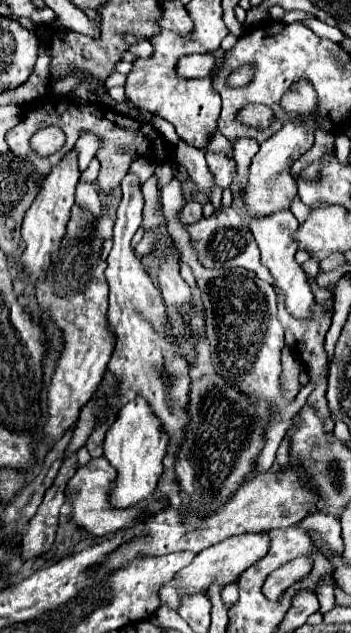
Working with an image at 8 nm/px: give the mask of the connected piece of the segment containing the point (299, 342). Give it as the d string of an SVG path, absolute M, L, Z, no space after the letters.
M277 292L277 306L279 306L277 318L279 318L279 322L281 322L283 330L285 330L285 344L291 346L291 350L293 350L295 356L301 360L301 364L307 366L309 378L311 378L311 382L315 384L313 392L311 392L309 398L307 398L307 404L309 404L311 408L316 409L317 414L321 420L323 420L323 424L325 424L326 431L333 432L335 423L333 418L331 418L327 400L325 400L325 390L327 390L327 364L329 364L329 358L327 358L327 354L325 354L325 348L323 348L325 334L327 334L327 330L329 330L329 326L331 326L331 314L329 314L329 312L333 310L333 300L327 300L327 304L313 302L313 308L311 308L311 310L313 310L315 314L313 314L313 318L309 318L309 320L297 320L297 318L293 318L293 316L287 312L287 308L285 308L285 298L283 298L281 292Z

